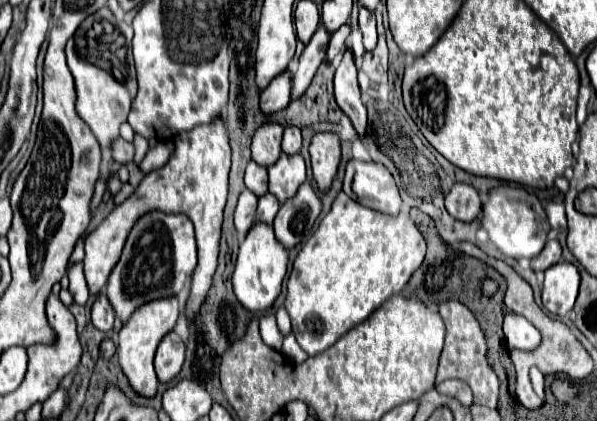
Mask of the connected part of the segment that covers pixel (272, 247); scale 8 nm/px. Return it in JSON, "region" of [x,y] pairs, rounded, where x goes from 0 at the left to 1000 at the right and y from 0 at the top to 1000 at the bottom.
{"region":[[[441,530],[424,534],[424,544],[414,553],[414,568],[407,568],[400,587],[400,610],[390,644],[390,691],[407,734],[420,743],[437,743],[451,734],[461,710],[471,701],[471,672],[481,648],[481,596],[467,587],[457,539],[441,539]]]}

